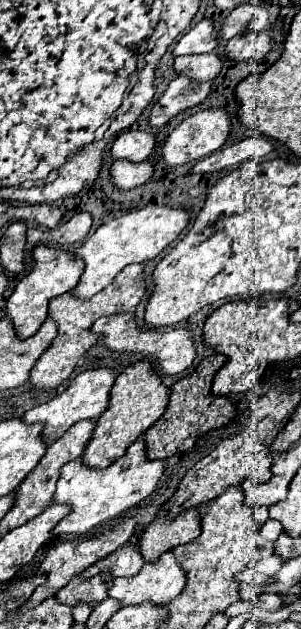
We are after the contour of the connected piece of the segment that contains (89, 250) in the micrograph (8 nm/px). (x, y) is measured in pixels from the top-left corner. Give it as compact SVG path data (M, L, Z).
M146 206L134 212L124 214L118 220L102 224L90 238L78 246L74 258L84 262L84 274L80 276L78 284L70 290L72 296L80 300L88 300L98 294L106 284L110 284L116 274L134 262L146 262L156 258L176 236L186 228L190 214L182 208L168 208L168 206Z

